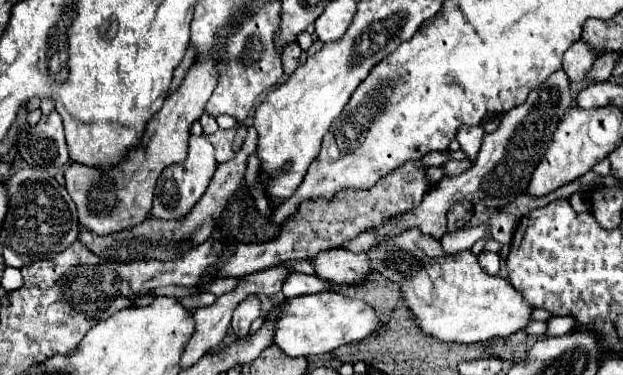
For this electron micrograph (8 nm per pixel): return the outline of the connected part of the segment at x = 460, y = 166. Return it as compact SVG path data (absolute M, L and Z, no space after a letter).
M465 158L465 160L449 160L447 164L443 164L447 176L457 176L457 174L469 170L471 166L473 166L473 164L471 164L471 160L467 160L467 158Z

